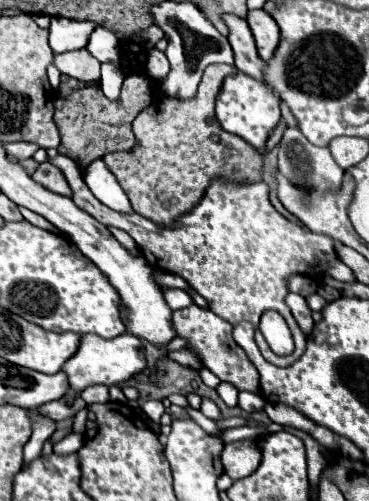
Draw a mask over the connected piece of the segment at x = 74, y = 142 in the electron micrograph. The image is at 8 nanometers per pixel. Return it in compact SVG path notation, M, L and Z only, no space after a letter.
M127 76L123 82L121 102L109 102L99 88L79 88L71 92L67 98L55 100L55 122L61 134L61 146L57 148L59 154L65 154L79 162L81 170L87 172L87 164L91 160L103 158L107 152L131 152L137 144L135 134L131 130L131 122L135 116L147 108L153 100L153 80L145 76Z

